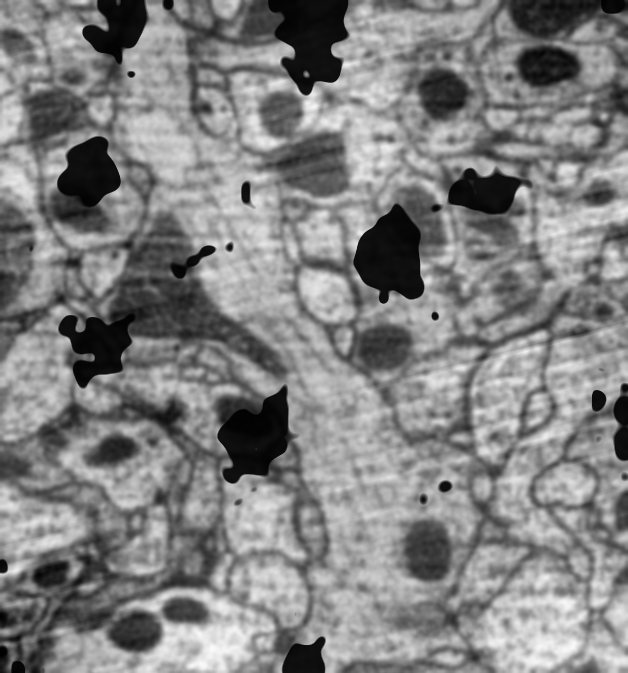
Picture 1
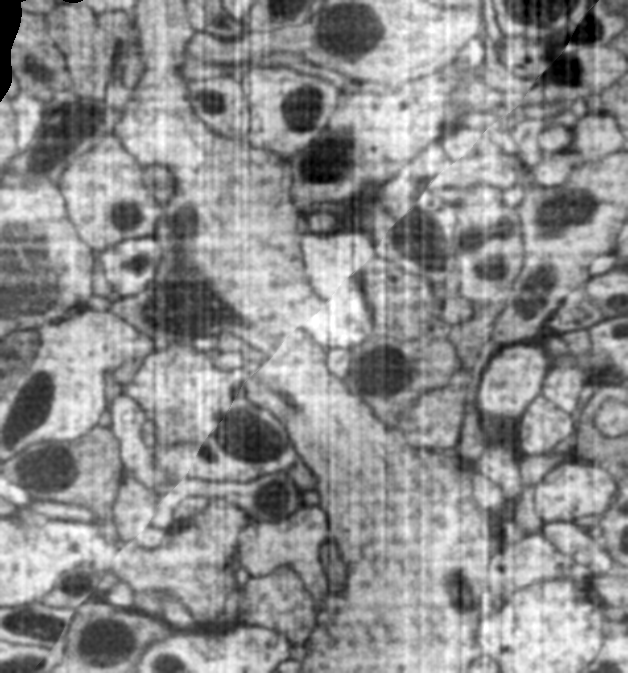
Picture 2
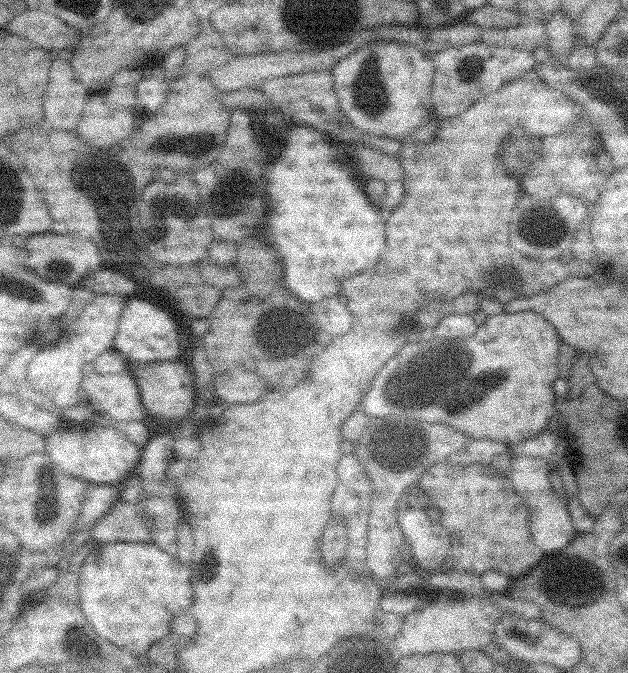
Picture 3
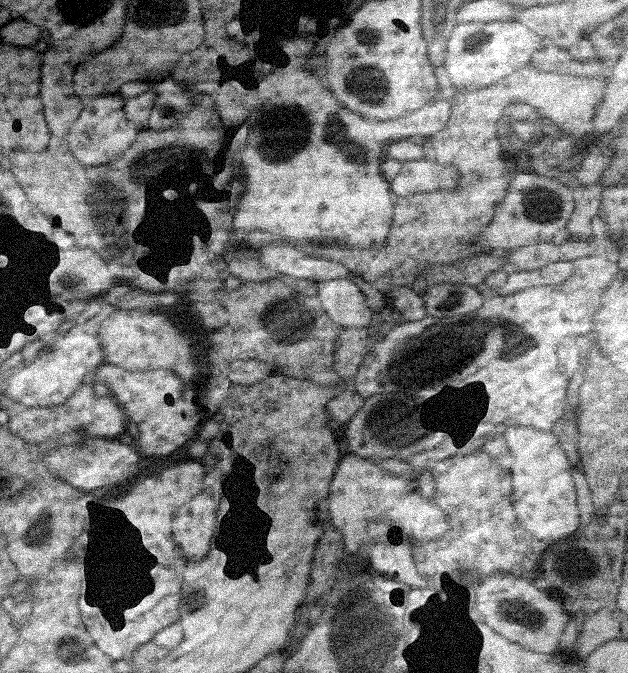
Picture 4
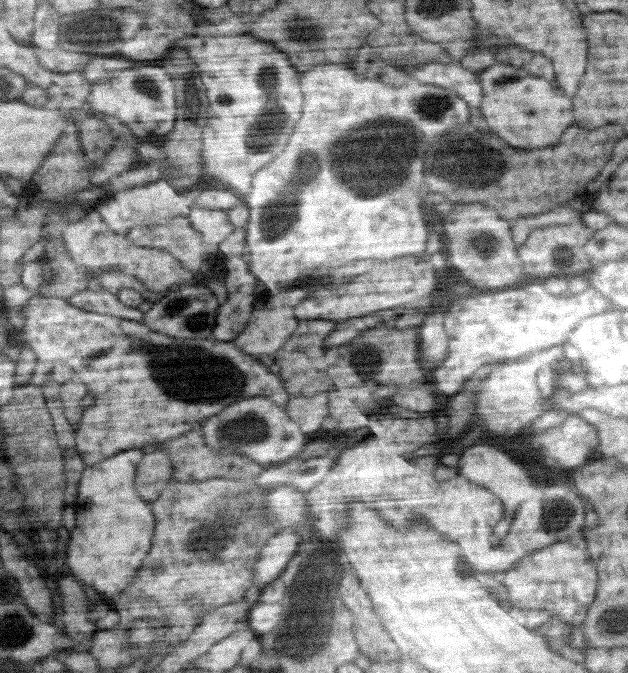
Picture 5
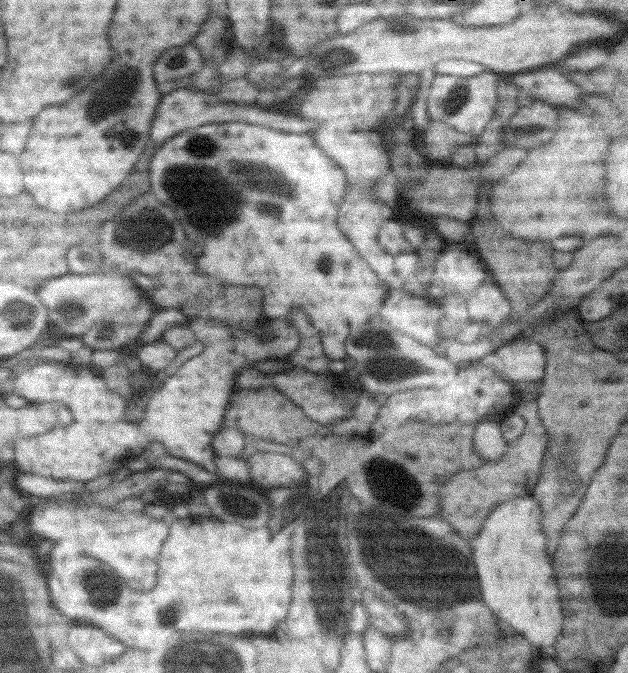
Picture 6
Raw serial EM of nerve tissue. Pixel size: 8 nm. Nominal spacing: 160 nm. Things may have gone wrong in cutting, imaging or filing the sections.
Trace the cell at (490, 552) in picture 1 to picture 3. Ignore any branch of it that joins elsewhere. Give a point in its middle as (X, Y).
(122, 523)

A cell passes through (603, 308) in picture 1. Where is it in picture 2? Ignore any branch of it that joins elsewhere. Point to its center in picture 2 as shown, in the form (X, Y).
(577, 314)

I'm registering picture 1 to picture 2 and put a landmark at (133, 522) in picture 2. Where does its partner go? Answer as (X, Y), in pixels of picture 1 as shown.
(98, 515)

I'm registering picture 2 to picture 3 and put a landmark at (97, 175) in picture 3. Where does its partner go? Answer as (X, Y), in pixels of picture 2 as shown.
(559, 209)

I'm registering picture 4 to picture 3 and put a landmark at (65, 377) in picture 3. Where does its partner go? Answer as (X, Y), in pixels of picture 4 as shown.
(63, 394)

